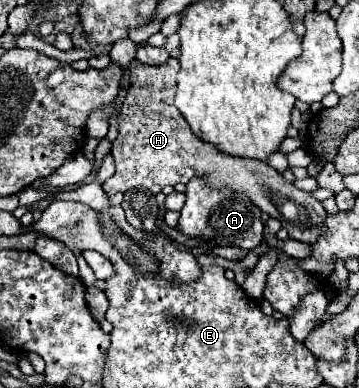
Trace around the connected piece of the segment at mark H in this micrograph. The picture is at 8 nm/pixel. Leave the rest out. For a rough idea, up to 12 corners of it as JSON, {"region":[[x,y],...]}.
{"region":[[133,59],[107,197],[211,177],[313,243],[327,211],[173,107],[177,59]]}

